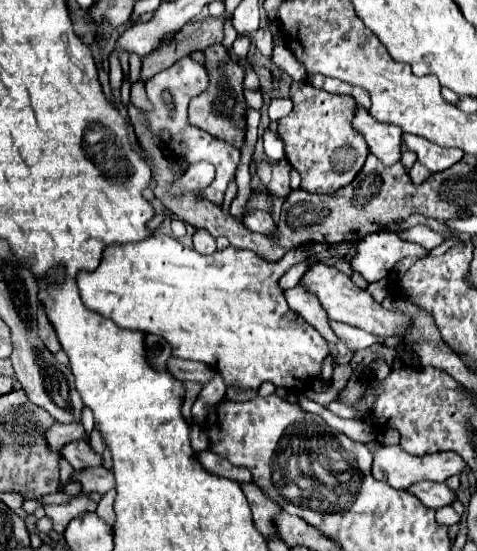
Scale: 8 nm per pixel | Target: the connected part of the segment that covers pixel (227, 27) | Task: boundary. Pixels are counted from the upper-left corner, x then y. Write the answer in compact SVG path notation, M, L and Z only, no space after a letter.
M226 18L226 22L224 22L224 40L222 40L222 44L226 46L226 52L228 54L232 48L232 44L236 40L236 30L234 30L234 26L232 26L230 22L232 22L232 20Z

